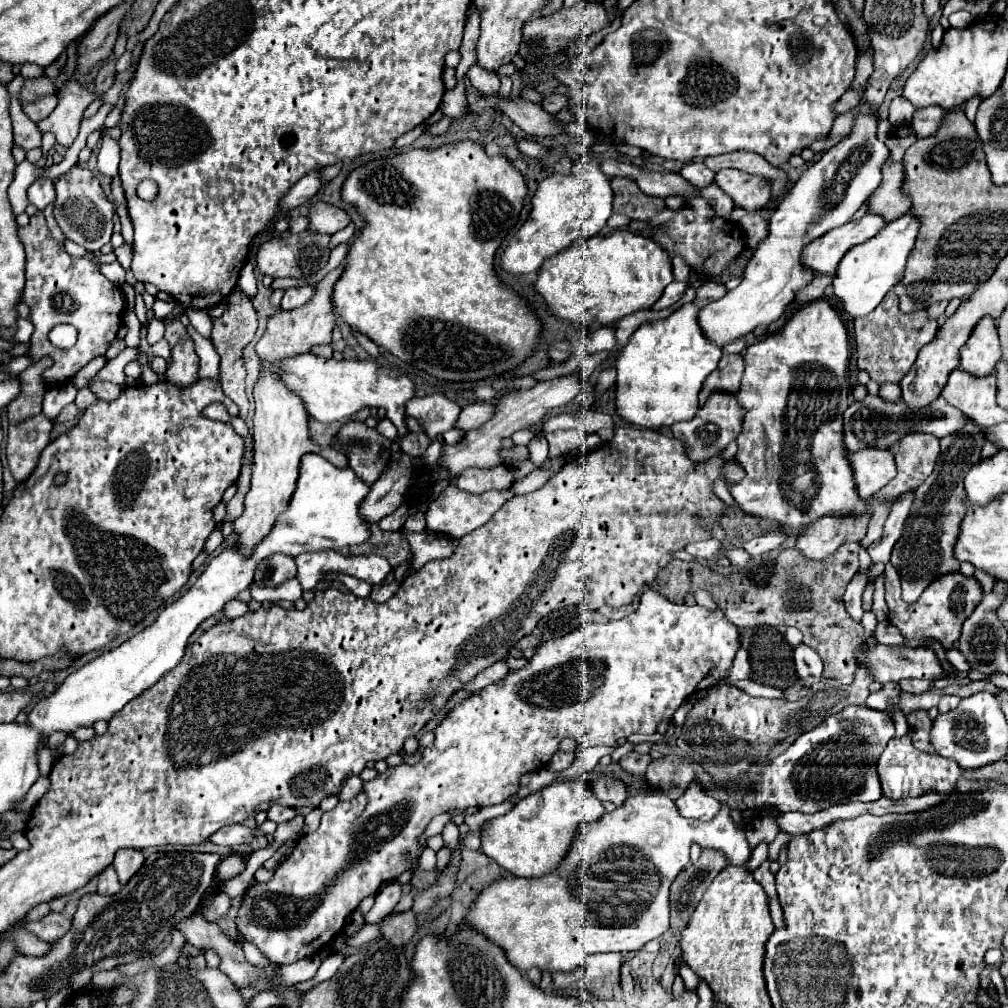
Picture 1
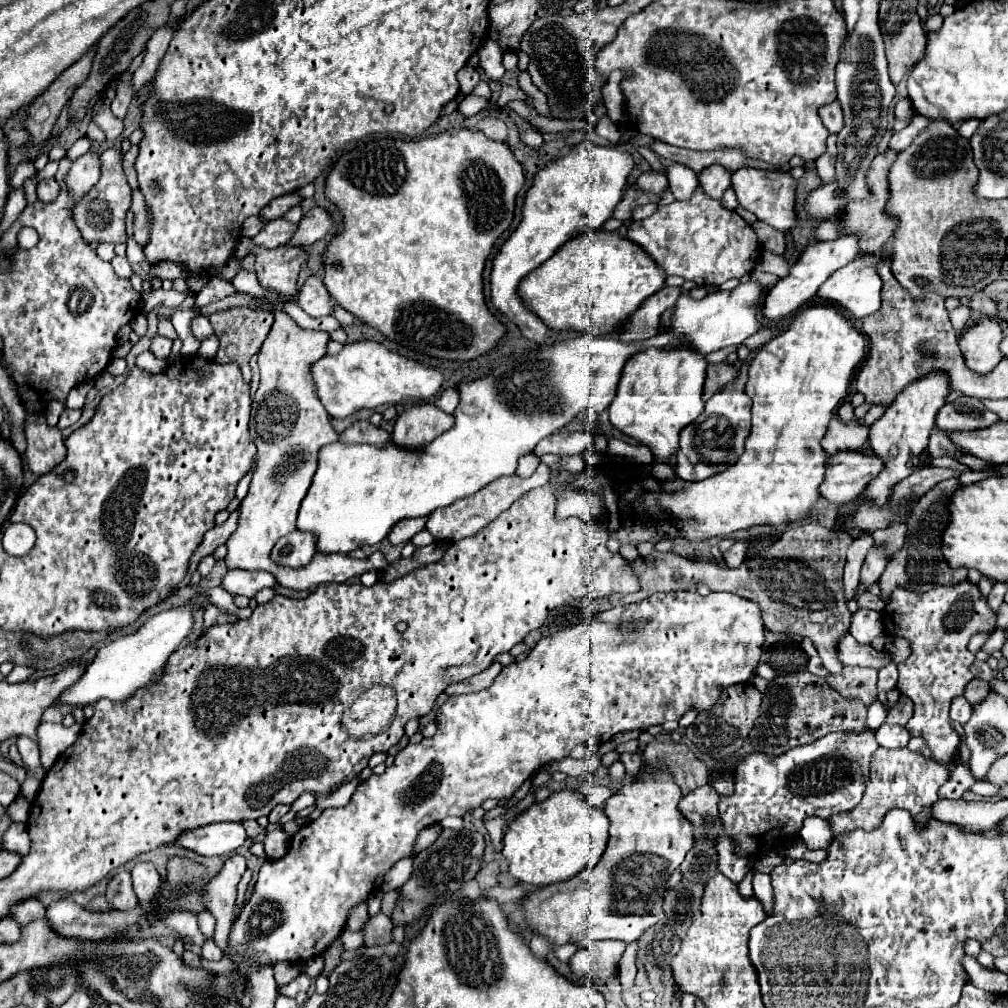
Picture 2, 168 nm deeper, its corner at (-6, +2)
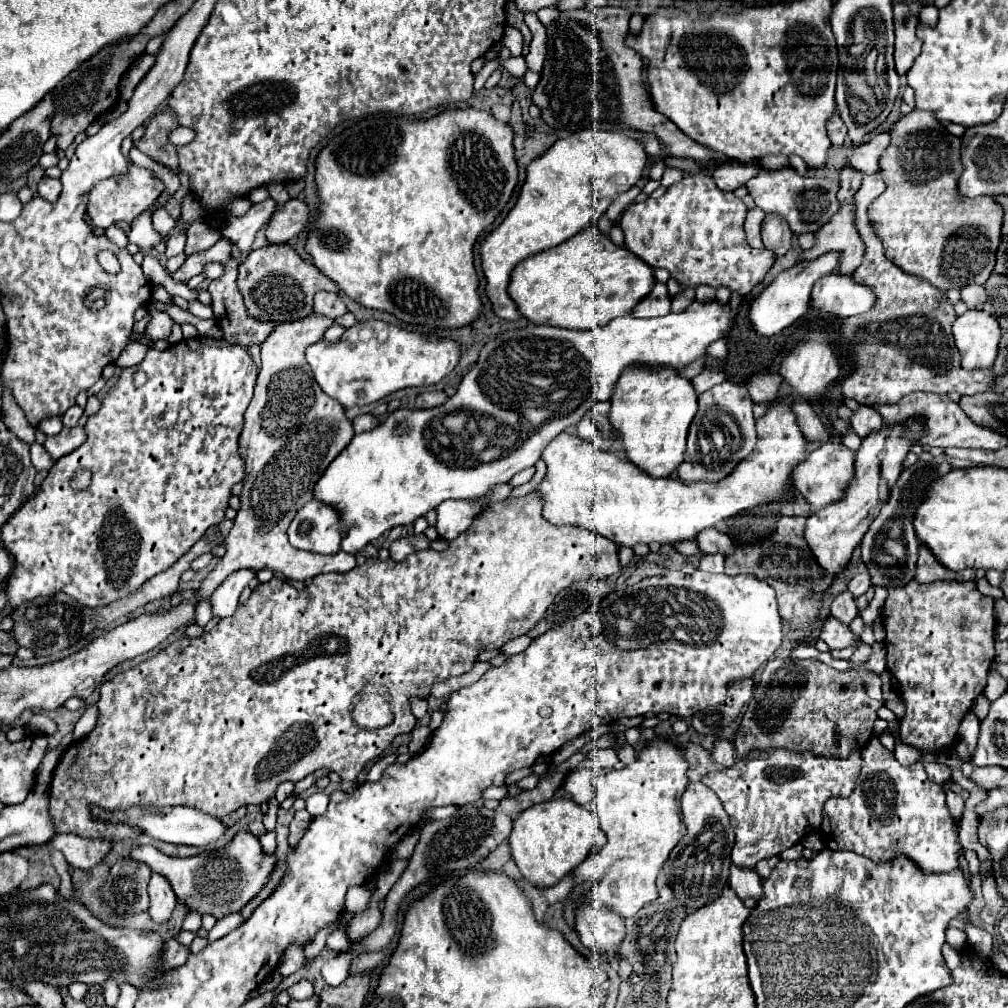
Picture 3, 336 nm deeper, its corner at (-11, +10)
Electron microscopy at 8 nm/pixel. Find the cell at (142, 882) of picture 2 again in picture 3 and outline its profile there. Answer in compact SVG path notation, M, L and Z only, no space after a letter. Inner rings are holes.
M153 874L151 882L149 882L149 898L151 898L151 906L149 906L149 916L155 924L165 924L177 904L175 892L171 890L167 878Z

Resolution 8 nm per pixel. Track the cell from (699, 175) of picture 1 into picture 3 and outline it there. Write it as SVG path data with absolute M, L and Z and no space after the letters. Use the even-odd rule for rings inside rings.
M727 162L713 170L713 180L717 188L725 192L733 192L739 186L743 186L751 176L759 172L757 164L739 164L739 162Z

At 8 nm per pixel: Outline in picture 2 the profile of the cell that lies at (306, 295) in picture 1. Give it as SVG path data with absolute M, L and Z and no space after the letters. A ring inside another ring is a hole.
M312 274L304 286L298 290L298 306L308 314L308 316L330 316L332 314L332 308L334 308L334 302L322 282L320 276Z

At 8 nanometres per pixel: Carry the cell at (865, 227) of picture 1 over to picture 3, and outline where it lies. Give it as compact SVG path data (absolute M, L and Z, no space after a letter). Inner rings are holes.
M831 252L831 254L825 254L817 260L811 260L811 262L799 262L795 266L791 266L789 270L781 272L773 284L769 284L753 302L751 302L751 308L749 308L749 324L751 324L751 330L761 336L761 338L771 338L775 334L779 334L781 330L789 328L793 322L797 322L799 318L803 318L803 314L807 314L809 310L809 300L811 300L811 288L813 284L833 272L839 264L839 254L837 252Z

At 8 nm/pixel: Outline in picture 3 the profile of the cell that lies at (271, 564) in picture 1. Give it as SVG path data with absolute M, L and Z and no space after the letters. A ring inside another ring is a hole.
M307 502L291 520L287 530L291 546L315 554L337 554L339 540L339 514L323 502Z

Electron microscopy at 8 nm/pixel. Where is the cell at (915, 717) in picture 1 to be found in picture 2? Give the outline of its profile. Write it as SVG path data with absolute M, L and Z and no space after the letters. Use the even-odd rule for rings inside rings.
M964 580L960 584L938 586L924 594L896 588L888 608L882 610L882 620L888 634L904 636L912 646L912 654L898 664L898 688L914 702L914 716L908 720L906 730L910 736L922 736L928 742L934 760L950 764L960 748L960 736L950 726L948 708L952 698L960 696L972 680L970 666L974 654L966 646L972 634L996 628L996 614L988 608L978 586Z

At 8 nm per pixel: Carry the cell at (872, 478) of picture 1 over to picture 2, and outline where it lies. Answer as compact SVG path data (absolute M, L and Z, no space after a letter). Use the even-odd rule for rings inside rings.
M850 450L834 454L826 464L826 480L820 486L820 494L838 506L856 502L870 484L870 478L880 472L882 460L874 458L874 454Z

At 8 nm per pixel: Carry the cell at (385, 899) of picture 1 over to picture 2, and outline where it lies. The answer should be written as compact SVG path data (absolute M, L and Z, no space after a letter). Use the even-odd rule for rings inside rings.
M364 928L356 930L356 932L350 932L350 930L344 930L344 934L340 934L346 950L356 950L364 944Z

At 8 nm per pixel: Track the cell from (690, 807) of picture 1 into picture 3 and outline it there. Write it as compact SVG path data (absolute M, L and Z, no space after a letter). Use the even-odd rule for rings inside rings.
M691 782L681 796L683 820L687 826L687 834L679 840L675 850L671 850L663 872L667 876L667 884L671 886L675 900L687 908L687 914L697 908L711 904L729 880L731 868L731 846L733 846L733 830L729 824L729 816L723 810L719 798L701 782Z

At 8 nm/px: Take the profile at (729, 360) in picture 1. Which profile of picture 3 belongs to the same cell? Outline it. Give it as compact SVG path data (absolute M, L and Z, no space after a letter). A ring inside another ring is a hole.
M707 368L701 374L691 378L691 384L693 384L697 394L701 394L701 392L705 392L705 390L709 390L709 388L721 384L721 382L725 382L725 374L723 372L715 372L715 370L707 370Z

